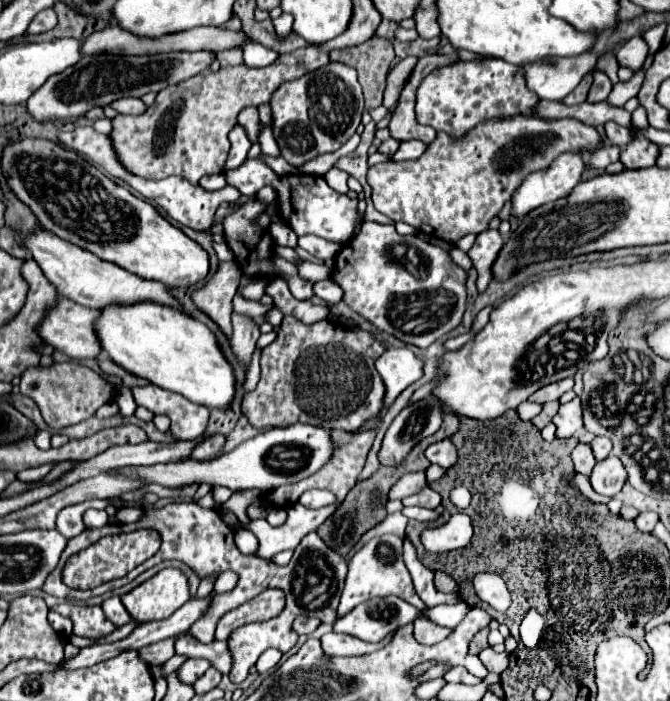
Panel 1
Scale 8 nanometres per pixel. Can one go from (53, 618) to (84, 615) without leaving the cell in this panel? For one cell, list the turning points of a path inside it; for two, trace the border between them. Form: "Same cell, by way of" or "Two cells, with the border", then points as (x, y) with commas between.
Two cells, with the border (51, 610), (57, 612), (58, 614), (62, 614), (62, 616), (66, 616), (66, 618), (70, 618), (73, 624), (73, 633)

